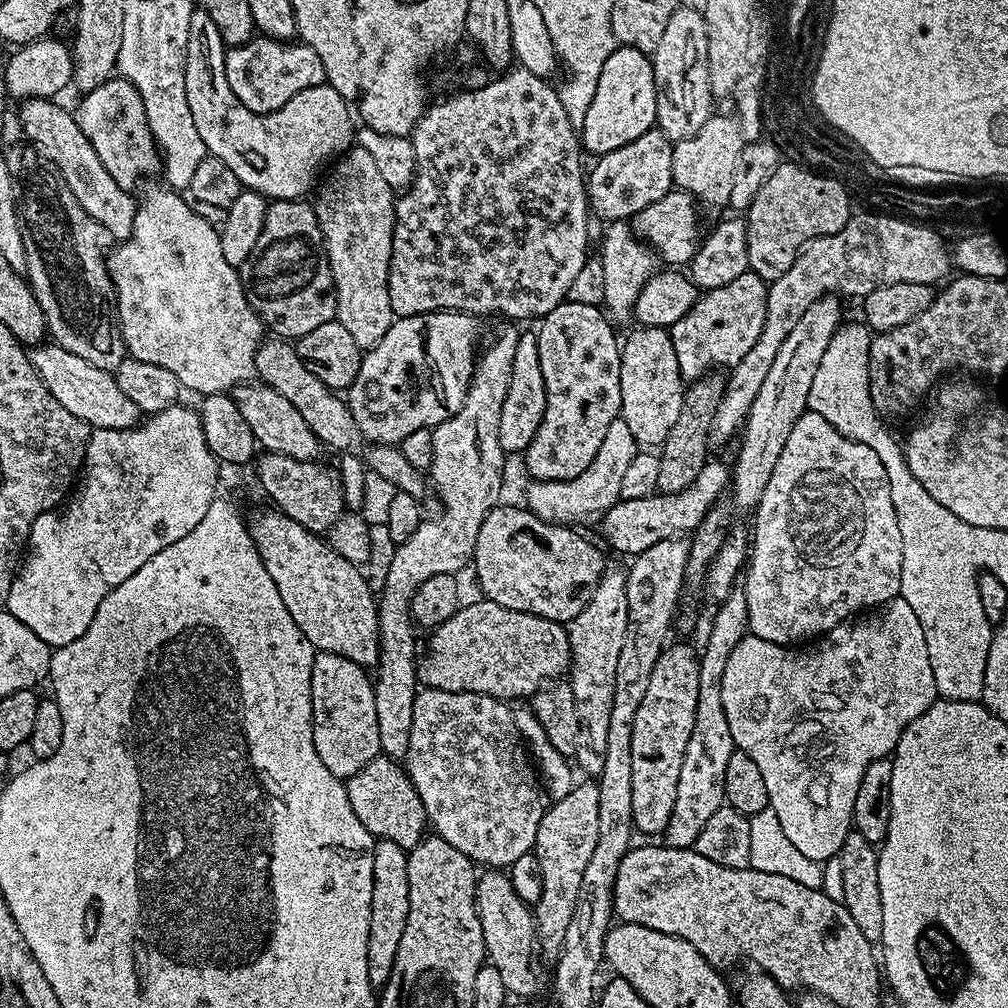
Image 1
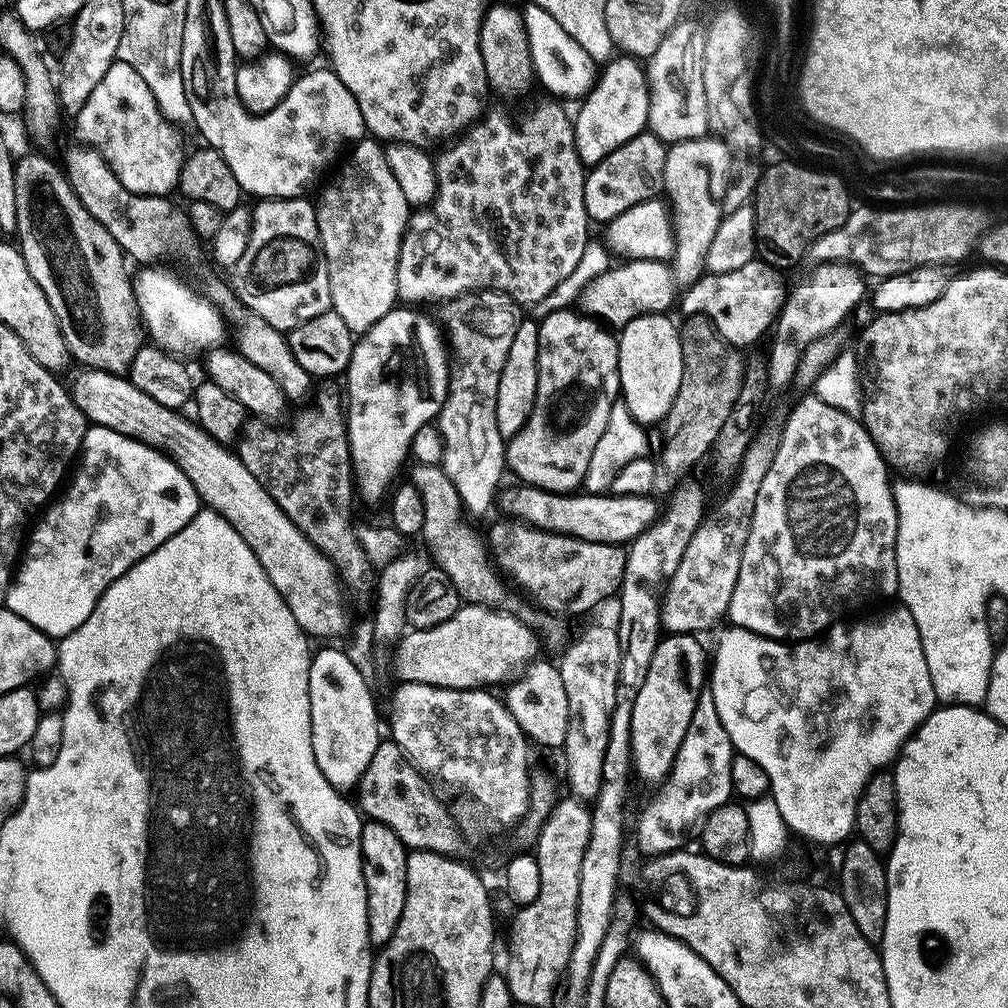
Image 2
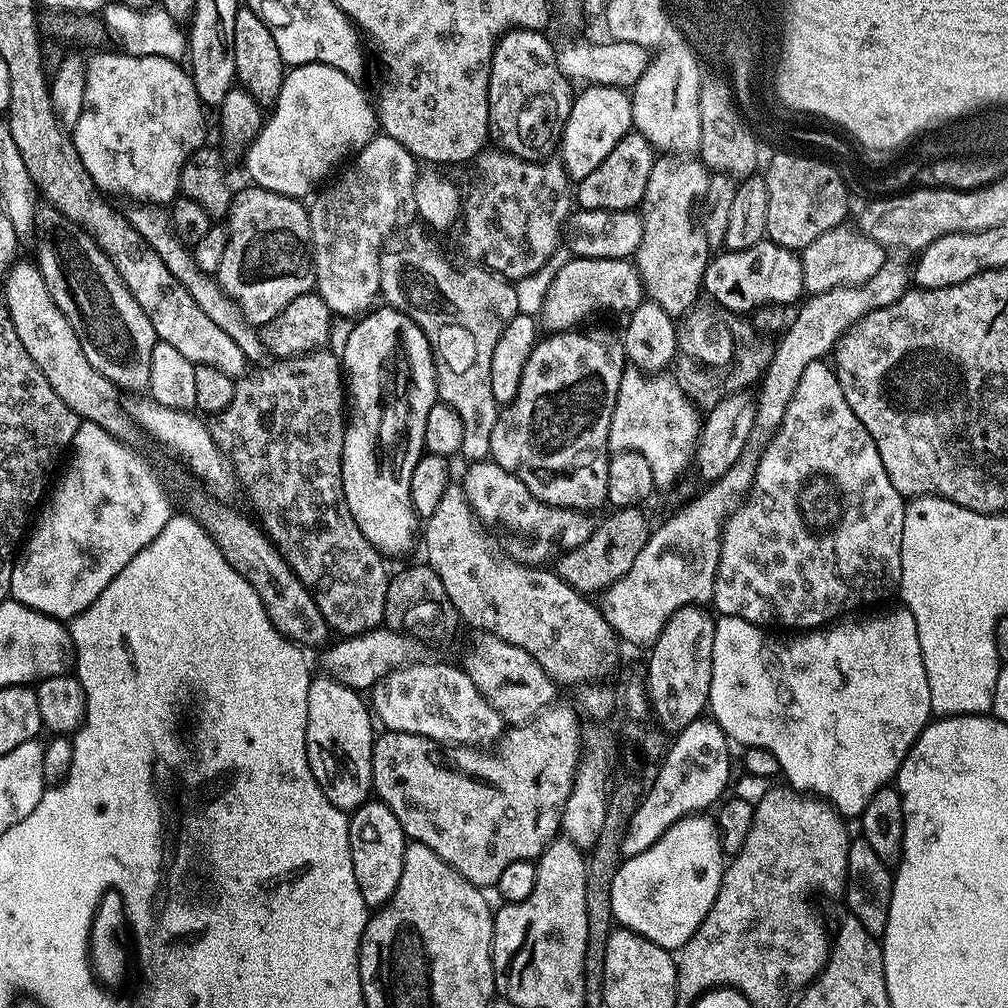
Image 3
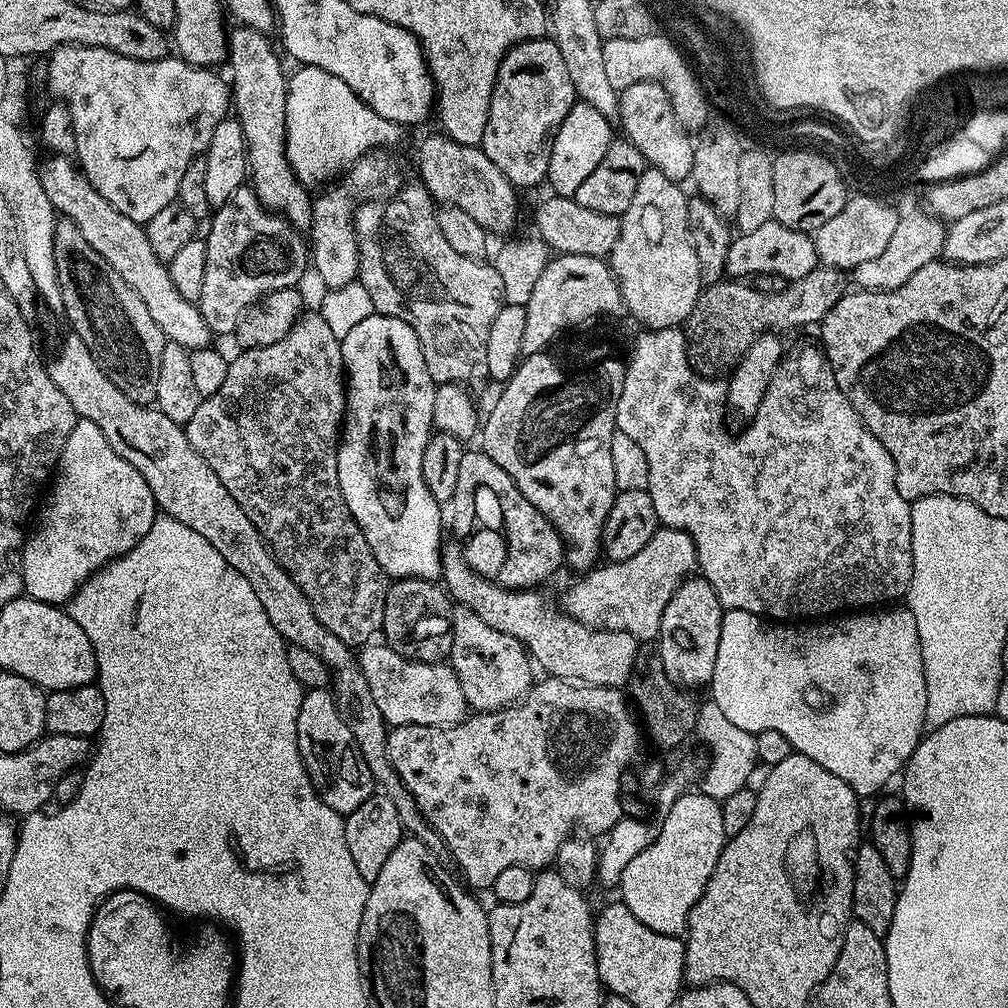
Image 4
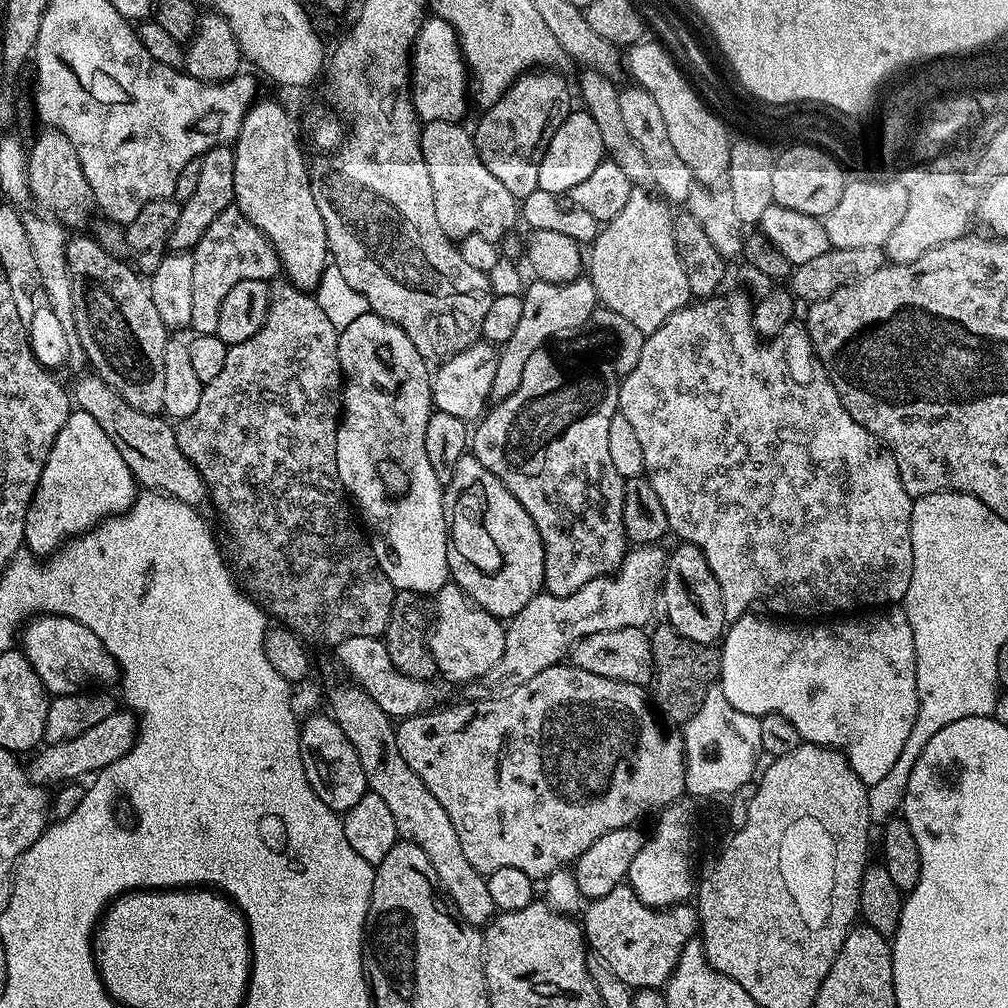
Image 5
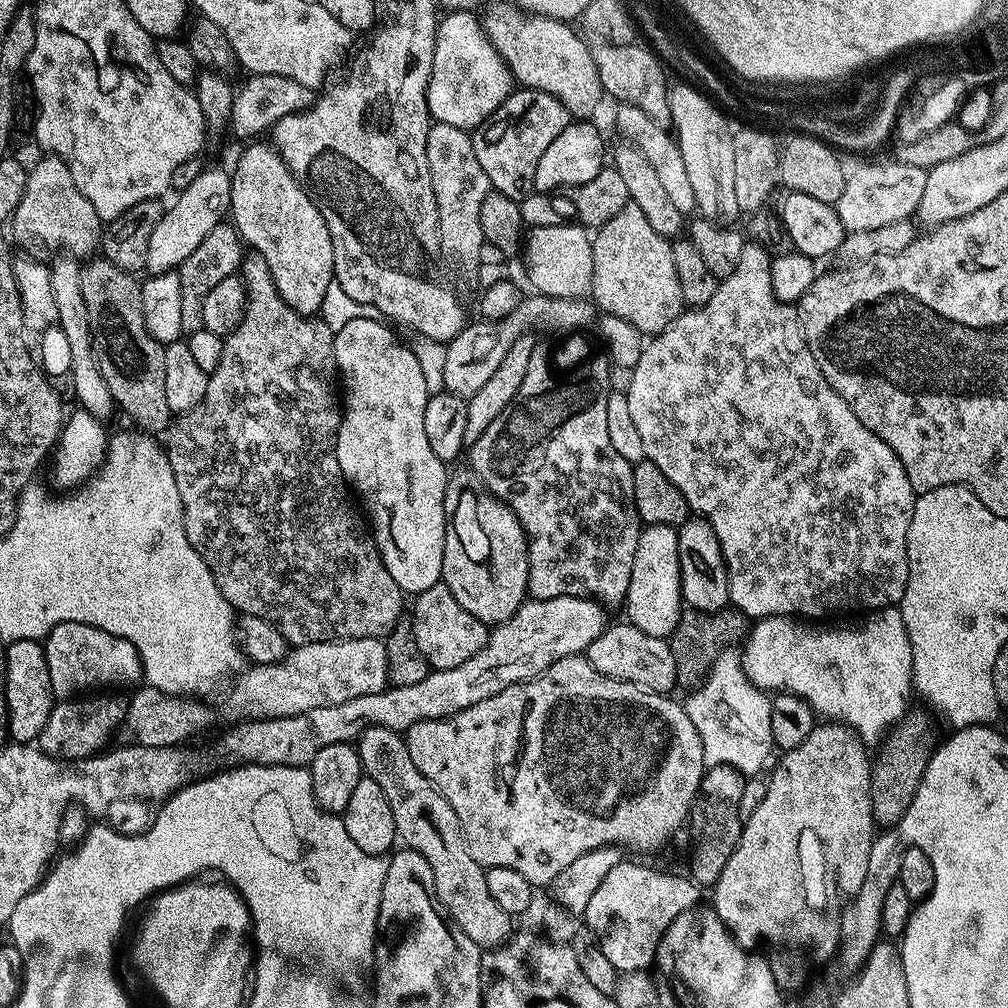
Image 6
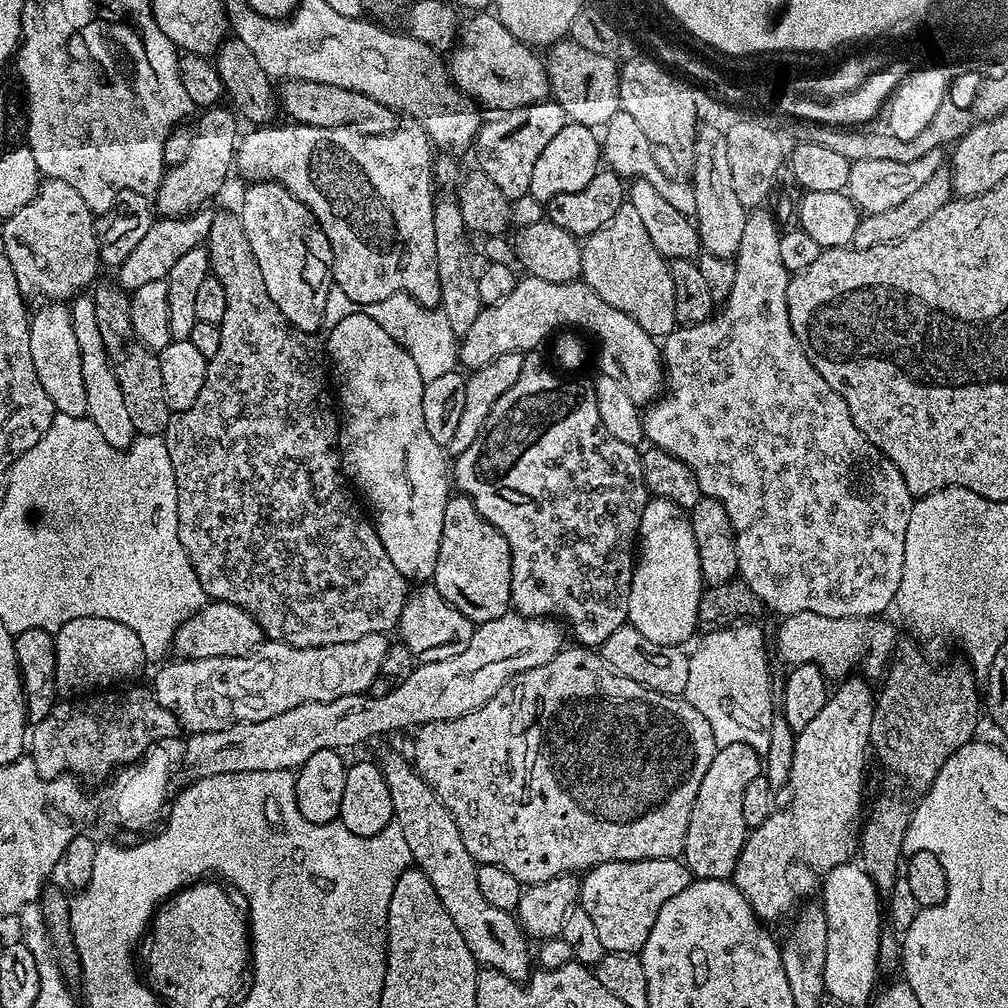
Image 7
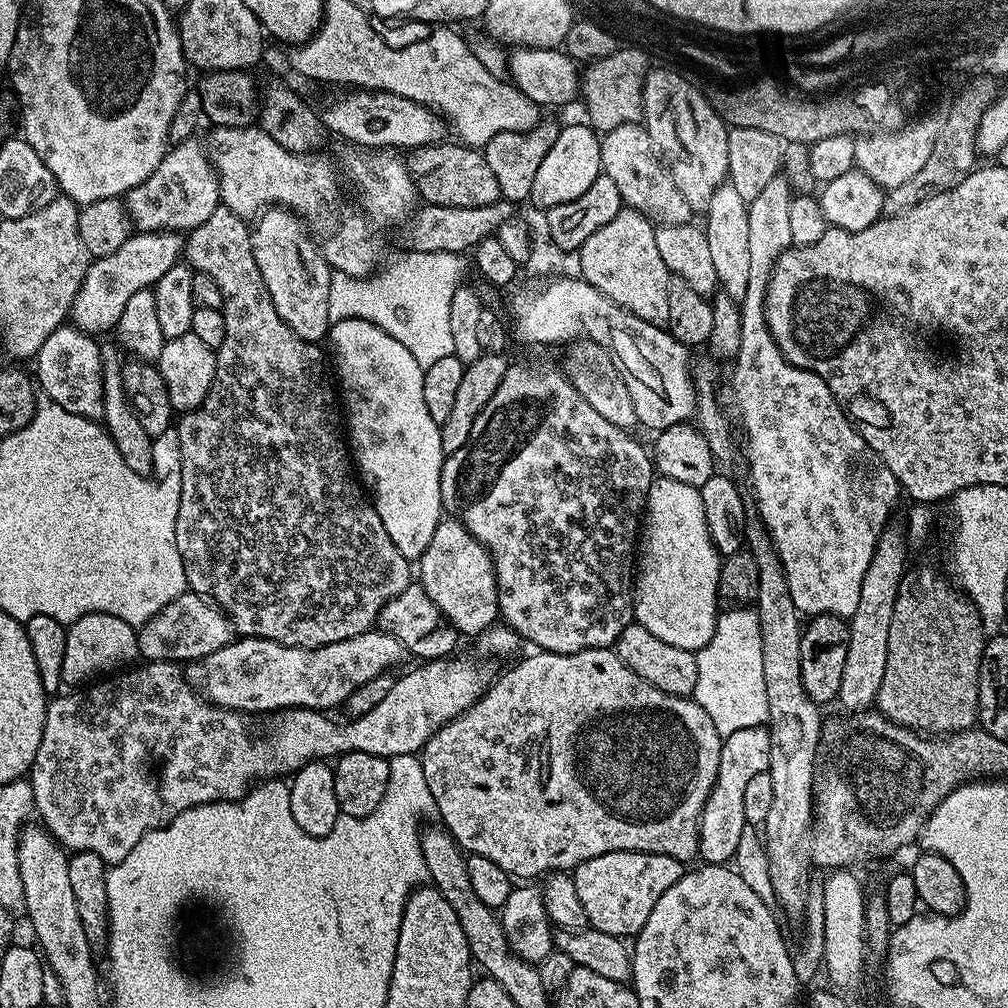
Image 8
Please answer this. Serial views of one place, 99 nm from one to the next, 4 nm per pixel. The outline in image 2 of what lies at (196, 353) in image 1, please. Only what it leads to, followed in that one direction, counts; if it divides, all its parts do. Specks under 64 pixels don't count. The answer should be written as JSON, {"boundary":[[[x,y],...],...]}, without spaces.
{"boundary":[[[144,266],[139,271],[134,276],[136,305],[140,307],[140,318],[147,335],[151,339],[153,336],[159,347],[173,354],[184,354],[187,348],[196,348],[199,344],[208,348],[223,341],[220,339],[226,336],[226,322],[205,297],[170,276],[163,267]]]}

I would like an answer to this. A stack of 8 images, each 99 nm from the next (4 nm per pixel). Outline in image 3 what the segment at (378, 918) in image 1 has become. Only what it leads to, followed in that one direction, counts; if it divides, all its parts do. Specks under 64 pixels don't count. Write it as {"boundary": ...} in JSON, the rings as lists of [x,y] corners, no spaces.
{"boundary":[[[372,798],[361,804],[348,816],[348,833],[350,834],[350,858],[354,862],[354,878],[358,882],[361,901],[367,904],[369,909],[379,910],[394,894],[394,890],[398,886],[398,878],[402,878],[406,847],[402,822],[398,822],[398,818],[394,818],[394,810],[390,810],[390,806],[386,806],[381,800]]]}

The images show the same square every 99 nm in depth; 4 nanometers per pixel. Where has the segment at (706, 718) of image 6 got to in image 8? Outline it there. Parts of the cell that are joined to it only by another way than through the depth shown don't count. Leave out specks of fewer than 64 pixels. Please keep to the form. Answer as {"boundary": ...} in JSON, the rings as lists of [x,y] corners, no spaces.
{"boundary":[[[748,606],[728,611],[717,617],[714,638],[697,652],[698,682],[692,695],[709,714],[722,738],[737,730],[761,727],[769,712],[759,616]]]}

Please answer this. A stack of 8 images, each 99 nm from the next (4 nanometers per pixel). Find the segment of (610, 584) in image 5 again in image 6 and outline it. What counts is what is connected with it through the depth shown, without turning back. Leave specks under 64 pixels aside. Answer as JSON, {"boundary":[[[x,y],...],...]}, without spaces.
{"boundary":[[[559,596],[545,600],[525,599],[520,609],[512,617],[506,622],[495,625],[489,631],[488,645],[482,650],[478,650],[478,654],[474,654],[474,658],[466,658],[466,662],[462,662],[462,666],[429,671],[428,676],[422,678],[422,682],[414,682],[414,686],[389,686],[378,694],[362,694],[358,698],[350,698],[350,702],[322,706],[314,710],[306,710],[302,714],[276,716],[273,720],[251,720],[237,723],[240,724],[237,728],[230,729],[213,746],[212,760],[216,764],[220,764],[216,766],[285,764],[299,768],[311,765],[318,750],[322,750],[322,746],[355,741],[369,726],[386,726],[390,730],[404,734],[407,733],[410,726],[423,720],[437,720],[453,716],[510,686],[521,684],[524,680],[533,680],[535,676],[542,675],[551,664],[562,658],[587,653],[590,642],[594,642],[594,638],[598,638],[598,634],[604,632],[606,627],[604,612],[606,612],[605,605],[601,604],[599,600],[593,600],[587,596]]]}

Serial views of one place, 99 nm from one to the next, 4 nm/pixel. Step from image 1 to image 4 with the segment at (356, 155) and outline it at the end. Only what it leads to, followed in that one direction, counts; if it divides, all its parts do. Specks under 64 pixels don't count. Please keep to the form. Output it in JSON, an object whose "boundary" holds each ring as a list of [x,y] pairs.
{"boundary":[[[384,154],[363,156],[339,177],[338,182],[324,190],[329,190],[329,192],[321,191],[319,193],[321,196],[317,195],[313,199],[310,260],[314,265],[314,272],[316,268],[321,282],[325,284],[323,286],[325,289],[341,288],[357,279],[360,271],[360,255],[358,254],[354,217],[358,205],[373,198],[383,197],[388,193],[395,193],[401,183],[395,164],[388,157],[380,155]]]}

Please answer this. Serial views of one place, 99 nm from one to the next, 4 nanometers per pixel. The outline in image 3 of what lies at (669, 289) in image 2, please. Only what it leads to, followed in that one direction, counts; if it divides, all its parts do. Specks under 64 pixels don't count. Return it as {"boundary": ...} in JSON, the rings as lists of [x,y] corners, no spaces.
{"boundary":[[[568,258],[548,284],[544,305],[538,311],[538,324],[545,333],[566,332],[575,329],[591,312],[609,308],[612,312],[629,314],[645,299],[644,283],[631,259]]]}

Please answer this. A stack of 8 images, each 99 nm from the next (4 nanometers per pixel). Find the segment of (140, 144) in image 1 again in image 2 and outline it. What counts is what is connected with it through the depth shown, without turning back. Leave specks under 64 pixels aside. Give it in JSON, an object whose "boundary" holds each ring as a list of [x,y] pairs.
{"boundary":[[[112,63],[82,106],[81,112],[74,117],[74,123],[76,132],[80,135],[79,143],[93,148],[96,155],[108,163],[110,170],[114,170],[118,182],[122,182],[126,190],[143,196],[168,196],[177,191],[186,155],[184,140],[176,129],[179,127],[160,112],[150,86],[146,86],[142,74],[138,74],[134,66]]]}

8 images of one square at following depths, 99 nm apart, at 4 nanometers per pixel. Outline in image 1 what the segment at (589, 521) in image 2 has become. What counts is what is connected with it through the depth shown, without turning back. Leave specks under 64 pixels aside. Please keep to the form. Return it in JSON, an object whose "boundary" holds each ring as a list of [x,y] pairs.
{"boundary":[[[712,458],[700,471],[696,481],[678,494],[657,494],[633,500],[619,499],[611,510],[603,513],[599,521],[600,528],[604,531],[604,540],[614,551],[621,552],[622,555],[628,556],[627,558],[635,558],[658,542],[691,534],[702,522],[702,518],[706,517],[712,504],[725,495],[729,484],[729,465]]]}

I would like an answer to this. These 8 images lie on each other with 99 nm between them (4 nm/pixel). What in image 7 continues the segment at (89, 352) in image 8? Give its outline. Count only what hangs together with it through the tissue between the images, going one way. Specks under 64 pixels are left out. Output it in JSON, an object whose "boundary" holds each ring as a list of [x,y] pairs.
{"boundary":[[[48,302],[30,316],[30,358],[34,358],[34,370],[38,370],[38,382],[50,394],[57,410],[66,410],[71,416],[85,415],[86,382],[82,382],[82,354],[78,350],[78,338],[74,338],[74,324],[69,305],[64,302]]]}

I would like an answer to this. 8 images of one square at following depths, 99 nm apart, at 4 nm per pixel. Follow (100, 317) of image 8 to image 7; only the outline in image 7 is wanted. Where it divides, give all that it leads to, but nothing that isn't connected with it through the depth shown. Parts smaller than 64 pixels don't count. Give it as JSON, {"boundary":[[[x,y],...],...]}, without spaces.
{"boundary":[[[208,210],[191,212],[188,216],[166,216],[153,219],[150,230],[142,242],[138,242],[130,258],[122,262],[118,269],[118,283],[125,292],[131,294],[140,286],[149,285],[150,282],[167,280],[174,262],[183,258],[189,250],[201,247],[207,241],[212,225],[213,213]]]}

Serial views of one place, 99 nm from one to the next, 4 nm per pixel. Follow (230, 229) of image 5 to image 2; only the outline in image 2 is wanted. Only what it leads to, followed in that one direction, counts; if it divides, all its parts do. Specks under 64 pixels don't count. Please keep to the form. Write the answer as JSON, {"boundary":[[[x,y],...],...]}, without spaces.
{"boundary":[[[260,198],[255,201],[256,208],[251,209],[252,229],[250,236],[246,242],[246,248],[242,250],[242,256],[238,258],[238,262],[230,269],[230,283],[232,291],[236,293],[236,297],[245,304],[250,310],[254,310],[254,314],[258,314],[258,318],[266,318],[266,322],[270,322],[270,326],[274,326],[274,330],[285,334],[298,327],[302,322],[306,322],[310,318],[314,318],[318,314],[329,311],[332,306],[330,298],[330,278],[326,270],[326,262],[324,261],[324,252],[320,249],[320,235],[318,234],[318,222],[316,221],[316,206],[311,199],[297,198],[295,200],[270,200]]]}

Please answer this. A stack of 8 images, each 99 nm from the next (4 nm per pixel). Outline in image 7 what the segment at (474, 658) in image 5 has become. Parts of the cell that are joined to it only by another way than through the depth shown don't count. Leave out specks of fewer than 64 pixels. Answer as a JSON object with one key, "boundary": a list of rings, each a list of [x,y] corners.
{"boundary":[[[424,582],[420,588],[409,595],[408,601],[402,606],[402,614],[398,625],[399,643],[405,644],[419,663],[442,662],[445,658],[454,658],[454,654],[462,654],[472,637],[474,627],[472,620],[466,618],[442,594],[438,594],[435,584]]]}

